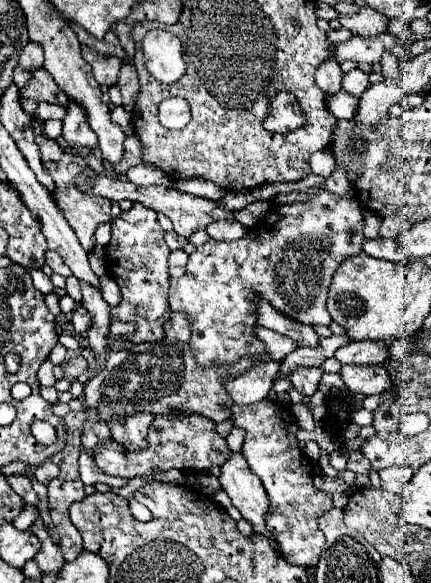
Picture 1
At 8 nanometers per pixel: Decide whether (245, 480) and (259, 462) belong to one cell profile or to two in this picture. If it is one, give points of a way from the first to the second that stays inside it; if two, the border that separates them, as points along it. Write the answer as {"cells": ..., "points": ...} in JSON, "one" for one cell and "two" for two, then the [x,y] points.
{"cells":"two","points":[[242,450],[250,469],[260,478],[263,490],[266,490],[267,498],[269,498],[269,507],[265,514],[268,530]]}

